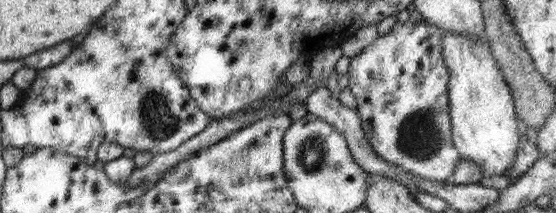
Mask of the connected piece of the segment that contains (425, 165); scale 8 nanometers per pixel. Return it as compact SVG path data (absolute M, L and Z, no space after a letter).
M410 20L399 22L387 35L378 37L358 54L352 54L347 73L347 85L357 101L368 143L380 158L401 166L412 174L433 181L449 181L460 162L460 153L452 140L452 123L448 102L449 72L441 53L442 31L428 21L417 25Z

